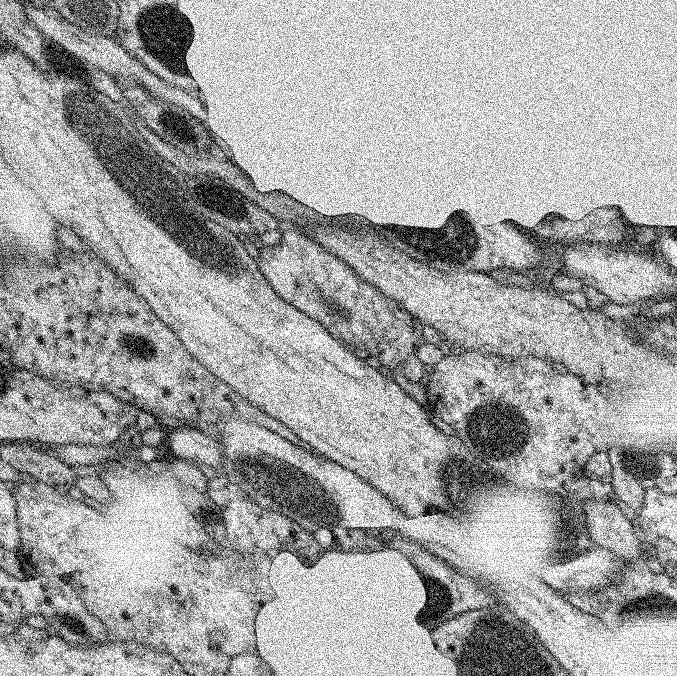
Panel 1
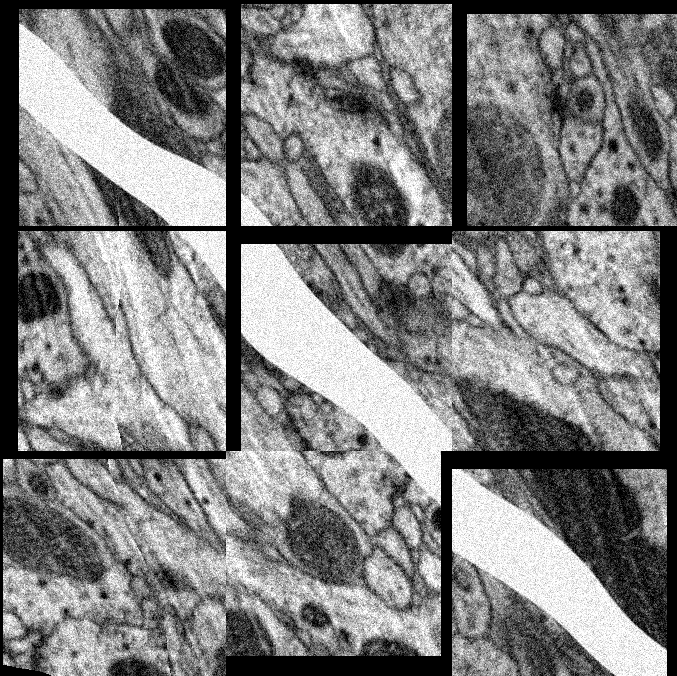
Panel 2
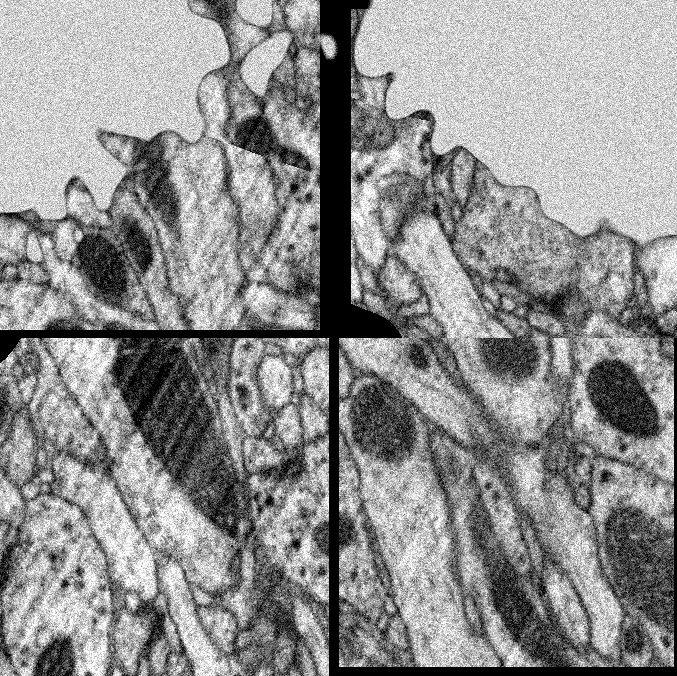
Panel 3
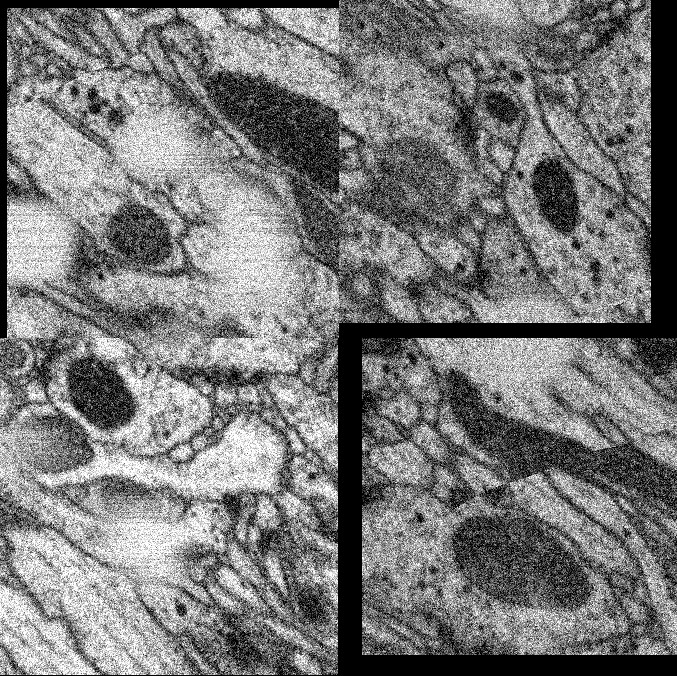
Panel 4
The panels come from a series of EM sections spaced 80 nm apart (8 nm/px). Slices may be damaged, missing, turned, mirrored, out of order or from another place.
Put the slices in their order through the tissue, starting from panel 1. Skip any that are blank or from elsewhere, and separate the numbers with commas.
1, 2, 3, 4

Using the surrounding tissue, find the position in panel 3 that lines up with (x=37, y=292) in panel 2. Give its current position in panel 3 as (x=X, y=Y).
(x=246, y=134)

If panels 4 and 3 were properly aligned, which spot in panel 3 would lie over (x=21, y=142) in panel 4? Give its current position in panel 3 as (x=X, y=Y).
(x=430, y=561)

